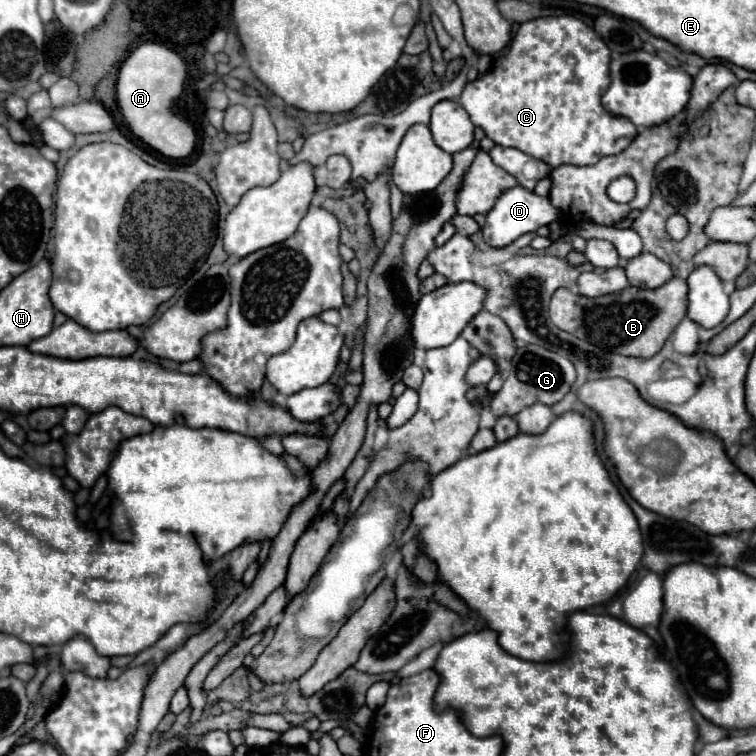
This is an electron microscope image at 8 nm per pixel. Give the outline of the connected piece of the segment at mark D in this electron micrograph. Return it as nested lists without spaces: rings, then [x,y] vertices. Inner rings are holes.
[[[516,185],[516,187],[502,191],[502,195],[496,199],[494,207],[486,213],[486,225],[482,227],[484,241],[490,247],[506,247],[512,241],[516,241],[520,235],[536,231],[542,225],[550,225],[558,217],[560,217],[560,211],[546,197],[540,197],[534,191],[526,191],[524,187]]]

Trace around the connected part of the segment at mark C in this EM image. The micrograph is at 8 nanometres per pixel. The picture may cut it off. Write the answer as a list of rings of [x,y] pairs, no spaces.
[[[572,15],[540,17],[520,25],[510,41],[508,53],[498,57],[488,73],[470,81],[462,95],[460,105],[468,111],[472,123],[482,127],[484,133],[502,147],[516,147],[526,155],[546,161],[550,167],[564,163],[594,165],[600,157],[624,151],[636,137],[636,127],[630,119],[612,115],[602,107],[602,93],[610,87],[610,49],[584,21]]]

